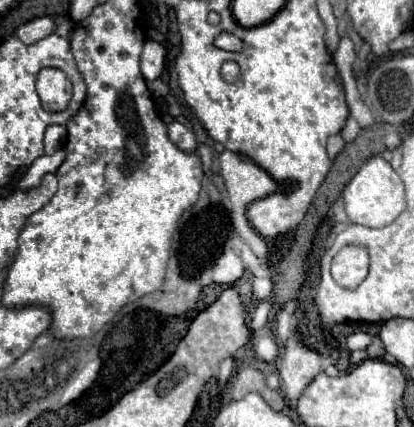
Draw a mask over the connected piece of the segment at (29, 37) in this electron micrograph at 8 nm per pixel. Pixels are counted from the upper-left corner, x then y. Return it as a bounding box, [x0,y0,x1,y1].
[16,17,54,45]

